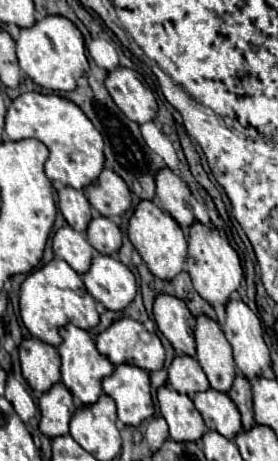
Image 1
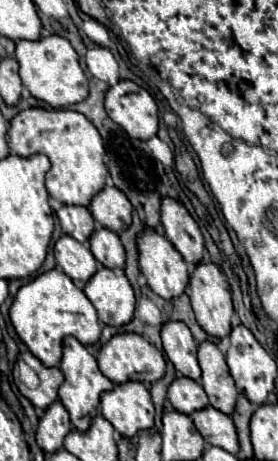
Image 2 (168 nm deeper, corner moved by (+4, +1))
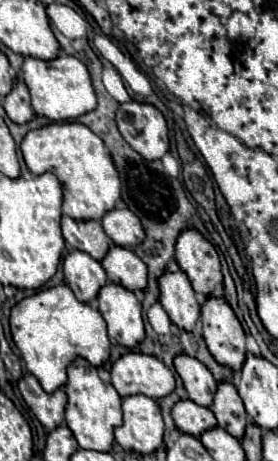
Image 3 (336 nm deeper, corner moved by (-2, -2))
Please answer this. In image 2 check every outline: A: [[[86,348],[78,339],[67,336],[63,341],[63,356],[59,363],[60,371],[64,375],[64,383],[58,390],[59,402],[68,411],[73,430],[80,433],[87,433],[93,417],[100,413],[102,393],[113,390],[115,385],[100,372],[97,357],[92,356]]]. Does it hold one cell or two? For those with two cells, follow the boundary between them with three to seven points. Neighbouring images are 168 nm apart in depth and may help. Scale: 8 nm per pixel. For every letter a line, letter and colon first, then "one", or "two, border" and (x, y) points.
A: one

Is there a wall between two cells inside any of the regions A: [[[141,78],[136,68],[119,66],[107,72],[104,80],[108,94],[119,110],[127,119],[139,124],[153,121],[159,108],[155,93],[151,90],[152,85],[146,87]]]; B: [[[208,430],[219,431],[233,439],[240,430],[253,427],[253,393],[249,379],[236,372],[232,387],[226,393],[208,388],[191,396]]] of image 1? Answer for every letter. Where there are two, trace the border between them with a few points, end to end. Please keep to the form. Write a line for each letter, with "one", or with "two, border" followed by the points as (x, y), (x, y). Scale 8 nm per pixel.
A: one
B: two, border (227, 391), (229, 398), (237, 408), (243, 427)

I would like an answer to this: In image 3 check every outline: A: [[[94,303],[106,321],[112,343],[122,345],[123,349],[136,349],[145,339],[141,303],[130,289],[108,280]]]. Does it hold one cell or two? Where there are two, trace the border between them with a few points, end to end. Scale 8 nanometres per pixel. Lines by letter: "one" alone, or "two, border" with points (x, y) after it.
A: one

